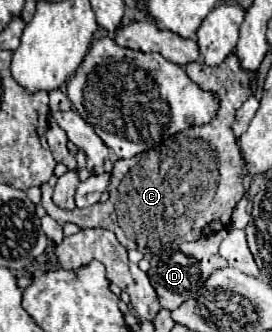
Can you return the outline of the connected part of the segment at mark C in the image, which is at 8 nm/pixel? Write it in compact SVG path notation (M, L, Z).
M230 53L226 57L226 61L222 65L216 65L216 67L208 67L202 61L192 61L192 63L186 63L184 69L194 83L200 83L200 87L214 89L218 93L220 111L214 117L214 121L208 125L202 125L202 127L190 127L188 131L180 131L172 139L166 139L166 141L172 141L172 147L168 147L166 151L152 149L152 151L144 151L140 155L134 155L132 159L118 159L114 163L114 169L112 169L112 177L110 177L110 185L108 185L110 197L106 203L94 203L92 207L75 208L72 211L52 205L52 207L46 207L46 213L50 217L54 217L60 225L72 222L78 225L80 229L88 229L88 227L110 229L116 233L118 241L126 249L128 249L130 231L132 231L134 241L136 241L136 249L144 255L156 255L156 251L174 247L176 243L202 239L206 235L212 235L212 233L228 227L228 223L232 219L232 211L244 195L244 189L242 189L242 155L240 155L240 147L236 145L236 139L232 133L232 123L234 123L234 115L236 115L238 107L252 95L254 73L244 71L240 67L240 59L236 57L236 53Z

